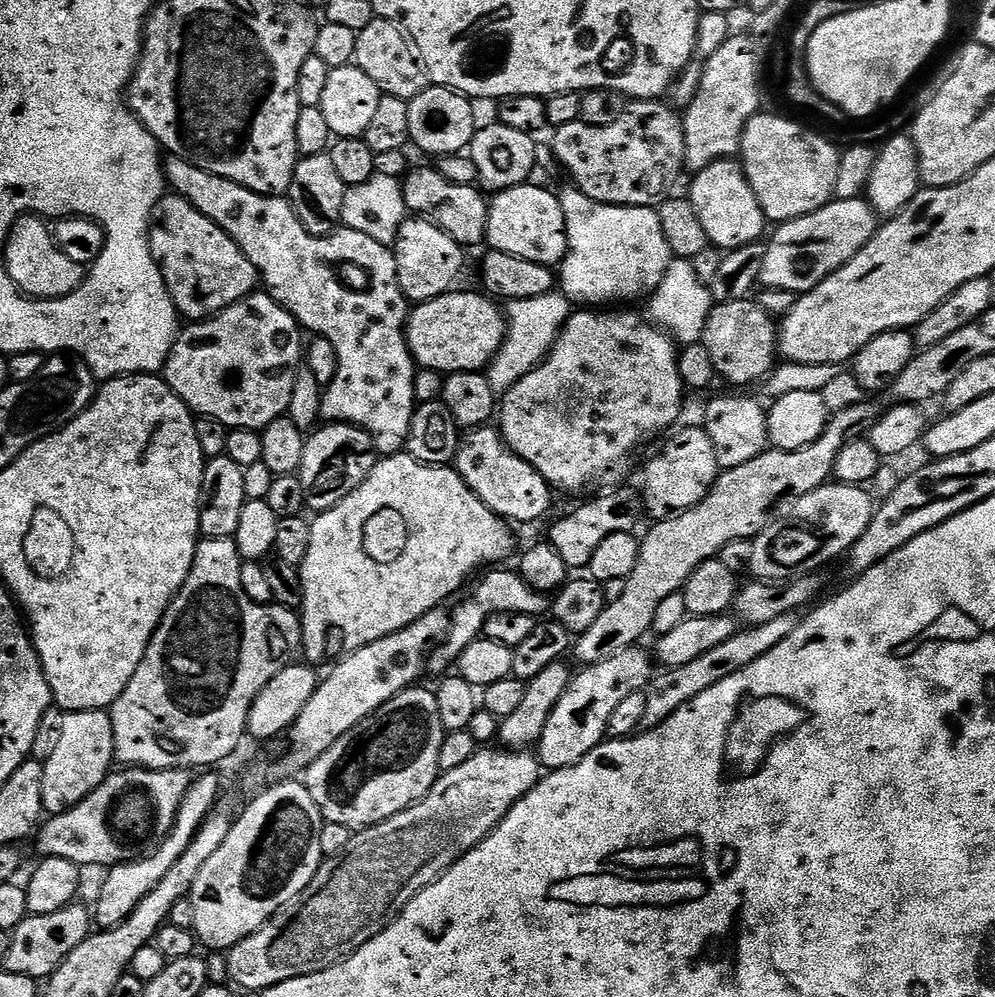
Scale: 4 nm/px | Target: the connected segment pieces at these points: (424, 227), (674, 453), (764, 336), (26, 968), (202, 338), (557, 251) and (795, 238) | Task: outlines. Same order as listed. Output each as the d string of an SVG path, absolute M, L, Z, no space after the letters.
M423 218L405 219L394 245L396 273L398 274L400 289L404 291L405 300L409 302L437 300L440 296L445 296L447 292L453 291L457 287L456 279L459 278L460 271L464 268L464 254L466 252L463 247L455 242L448 233L444 233L442 229L430 221Z
M703 427L684 428L648 465L644 468L644 496L642 492L642 508L652 515L653 521L667 520L684 511L685 508L692 508L698 502L706 498L706 494L716 484L716 478L722 469L718 458L714 454L714 442L704 433Z
M739 300L729 304L716 304L704 327L702 342L710 350L717 377L728 384L737 384L744 390L747 384L759 385L771 376L778 364L778 324L759 303Z
M80 902L68 904L62 910L54 910L54 914L41 916L29 915L11 932L9 953L2 961L3 971L14 974L26 974L36 981L43 981L52 975L56 968L81 944L93 931L94 920Z
M253 294L211 320L189 323L177 335L176 345L163 366L162 378L197 417L217 420L229 430L263 430L270 422L285 415L290 406L290 394L302 368L300 335L300 325L281 304L267 294Z
M532 182L514 186L491 197L488 207L486 244L493 252L501 252L530 264L556 266L568 252L568 235L560 197L555 191L535 188Z
M833 199L832 203L826 205L825 208L819 208L818 211L797 220L789 220L788 223L779 225L775 230L777 232L773 234L772 241L767 241L764 249L760 284L768 290L803 294L817 291L829 276L834 276L839 268L850 263L858 253L865 251L868 245L873 243L878 231L878 217L867 199Z

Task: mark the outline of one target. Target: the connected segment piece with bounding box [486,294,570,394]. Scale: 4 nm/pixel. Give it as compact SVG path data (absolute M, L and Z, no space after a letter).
M563 294L539 296L517 308L520 309L507 321L504 345L496 351L495 358L486 369L490 386L498 394L510 391L523 376L533 372L544 361L570 315L570 301Z

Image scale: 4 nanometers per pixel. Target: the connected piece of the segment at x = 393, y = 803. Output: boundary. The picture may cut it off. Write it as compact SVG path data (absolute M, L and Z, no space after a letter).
M420 687L407 688L390 702L383 704L375 714L377 724L365 740L349 739L348 749L344 749L347 745L344 740L334 742L334 746L330 746L330 750L326 750L326 754L319 756L303 773L302 782L310 790L310 798L314 798L321 816L327 823L346 826L353 830L373 828L394 814L419 805L419 800L431 788L433 791L437 787L442 775L438 754L442 750L446 733L442 726L442 718L438 718L435 691L428 689L427 692Z

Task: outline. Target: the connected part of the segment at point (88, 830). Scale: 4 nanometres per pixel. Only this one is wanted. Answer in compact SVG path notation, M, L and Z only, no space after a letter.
M124 766L119 770L109 772L106 779L98 786L98 790L82 798L78 806L43 821L35 837L36 848L41 852L39 854L41 857L62 858L74 862L77 866L97 864L101 870L107 870L117 864L129 864L132 860L147 856L168 837L176 821L178 810L182 806L182 798L188 792L189 773L179 768Z

